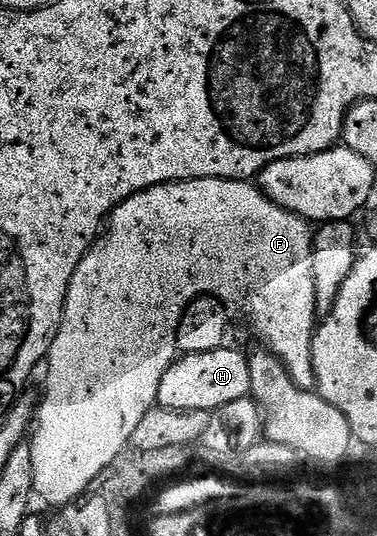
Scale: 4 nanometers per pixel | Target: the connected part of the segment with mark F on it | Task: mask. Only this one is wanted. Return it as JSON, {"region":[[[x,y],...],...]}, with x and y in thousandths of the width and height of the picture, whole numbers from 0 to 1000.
{"region":[[[504,332],[493,340],[438,340],[422,347],[374,354],[369,362],[355,362],[340,373],[321,377],[302,397],[292,401],[286,420],[268,431],[257,453],[241,459],[239,468],[223,478],[223,485],[212,485],[212,493],[191,515],[164,584],[164,603],[117,677],[122,729],[114,731],[111,743],[106,735],[106,748],[95,757],[95,793],[85,802],[85,826],[77,830],[93,924],[103,931],[111,927],[133,944],[167,948],[220,927],[239,914],[236,907],[249,897],[257,901],[337,845],[350,821],[350,806],[361,806],[371,784],[382,784],[387,771],[408,763],[416,752],[424,709],[435,709],[435,694],[446,694],[446,687],[475,666],[472,614],[477,612],[477,597],[488,590],[499,567],[509,567],[509,560],[523,556],[549,552],[581,556],[613,580],[629,582],[634,578],[663,599],[666,619],[695,636],[687,640],[759,681],[759,690],[775,701],[780,715],[798,728],[833,728],[844,711],[828,679],[828,649],[822,646],[833,640],[838,595],[846,591],[844,562],[849,562],[849,550],[838,537],[838,515],[828,511],[833,440],[836,431],[814,409],[735,384],[663,336]]]}

